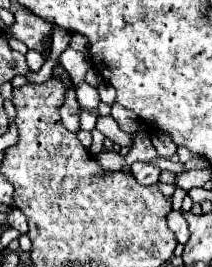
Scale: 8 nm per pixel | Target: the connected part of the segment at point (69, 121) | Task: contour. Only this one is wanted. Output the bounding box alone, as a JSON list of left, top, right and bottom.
[60,89,80,133]

